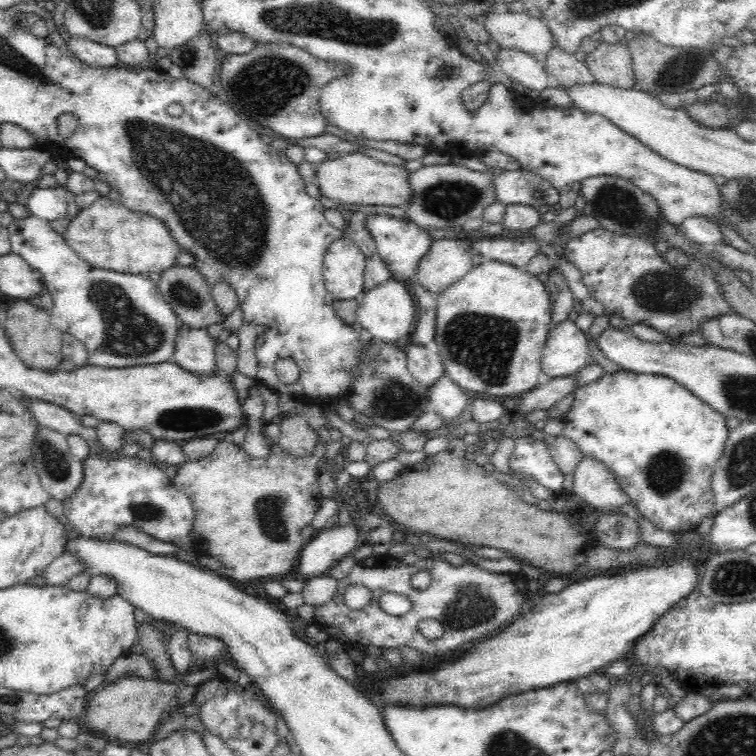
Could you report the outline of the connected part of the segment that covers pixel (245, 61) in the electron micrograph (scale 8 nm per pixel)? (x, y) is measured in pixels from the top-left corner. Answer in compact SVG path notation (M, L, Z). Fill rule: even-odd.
M256 43L248 54L227 54L221 65L219 77L222 80L222 90L228 94L228 104L236 113L242 112L244 116L256 120L270 132L280 134L283 138L318 137L326 133L329 122L319 107L319 96L322 88L328 81L338 77L341 71L346 72L349 66L338 67L330 62L320 61L311 56L306 50L298 49L289 43Z

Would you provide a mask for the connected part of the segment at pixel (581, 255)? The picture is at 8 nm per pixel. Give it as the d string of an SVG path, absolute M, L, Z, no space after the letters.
M594 228L571 238L562 253L578 269L581 281L610 314L620 315L629 325L639 322L670 336L697 332L701 322L726 313L736 313L722 296L709 268L697 260L688 268L671 267L656 251L651 236L632 238Z

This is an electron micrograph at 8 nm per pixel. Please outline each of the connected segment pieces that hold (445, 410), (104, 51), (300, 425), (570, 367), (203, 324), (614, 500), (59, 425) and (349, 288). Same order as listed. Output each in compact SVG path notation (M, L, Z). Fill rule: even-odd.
M440 375L428 388L429 405L444 418L445 424L458 418L471 401L471 395L463 391L448 375Z
M70 38L69 50L84 64L96 68L108 68L118 63L114 49L88 39Z
M288 414L276 420L276 423L280 427L280 434L275 441L286 453L294 456L312 454L319 437L302 416Z
M573 318L551 328L543 348L541 372L548 378L574 375L590 360L586 332L578 329Z
M174 263L171 267L161 270L159 274L158 290L166 299L166 302L169 302L170 306L176 311L182 324L189 328L206 329L209 324L224 320L214 304L211 291L207 287L205 280L194 267Z
M582 458L577 472L573 476L573 490L571 493L576 499L586 502L590 508L599 511L617 511L619 507L632 504L622 487L616 480L616 475L596 459Z
M22 398L31 409L34 419L42 427L55 430L65 437L79 436L82 440L86 440L88 445L93 444L97 440L96 429L86 428L81 418L72 412L52 404Z
M345 233L326 249L323 279L326 290L335 299L357 300L363 292L366 257Z

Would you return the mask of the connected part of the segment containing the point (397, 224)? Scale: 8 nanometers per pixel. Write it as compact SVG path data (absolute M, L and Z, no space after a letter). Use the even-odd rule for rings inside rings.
M369 214L365 217L363 227L370 231L377 246L377 255L388 267L392 279L404 283L405 281L410 282L416 277L418 263L434 239L431 231L420 228L406 218L398 219L384 214Z

